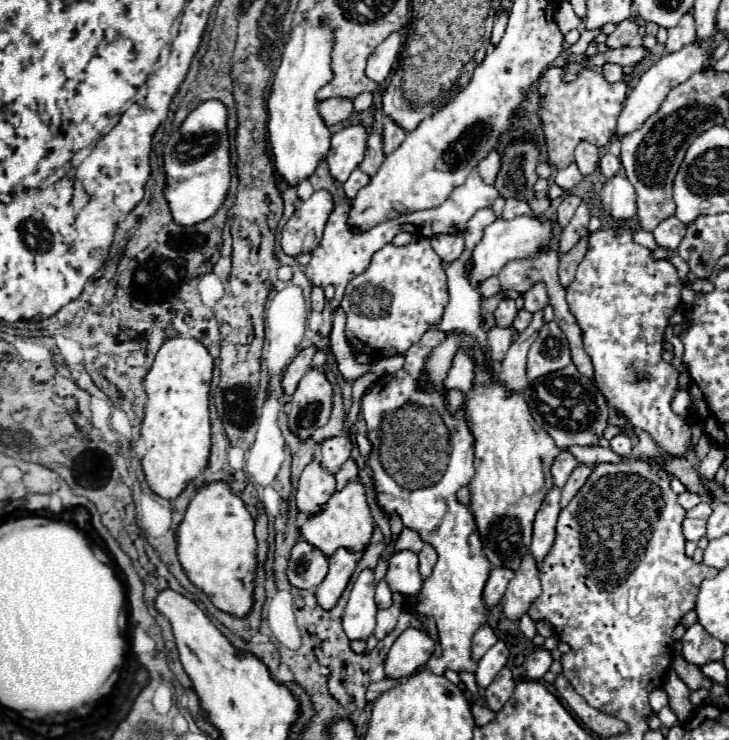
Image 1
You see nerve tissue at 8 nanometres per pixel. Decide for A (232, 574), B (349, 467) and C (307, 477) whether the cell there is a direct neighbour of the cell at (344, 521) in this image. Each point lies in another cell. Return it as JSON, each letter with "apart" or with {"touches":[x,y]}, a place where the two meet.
{"A":"apart","B":{"touches":[346,483]},"C":{"touches":[320,508]}}

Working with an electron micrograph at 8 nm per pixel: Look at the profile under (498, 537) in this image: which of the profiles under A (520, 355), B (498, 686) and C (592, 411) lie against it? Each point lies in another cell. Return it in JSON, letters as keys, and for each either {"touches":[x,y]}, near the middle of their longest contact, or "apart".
{"A":{"touches":[504,382]},"B":"apart","C":{"touches":[538,423]}}

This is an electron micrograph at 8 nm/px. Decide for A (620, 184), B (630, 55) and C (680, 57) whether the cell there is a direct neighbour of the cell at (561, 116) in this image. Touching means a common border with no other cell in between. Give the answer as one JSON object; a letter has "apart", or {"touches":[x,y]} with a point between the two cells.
{"A":"apart","B":{"touches":[592,67]},"C":{"touches":[621,109]}}

